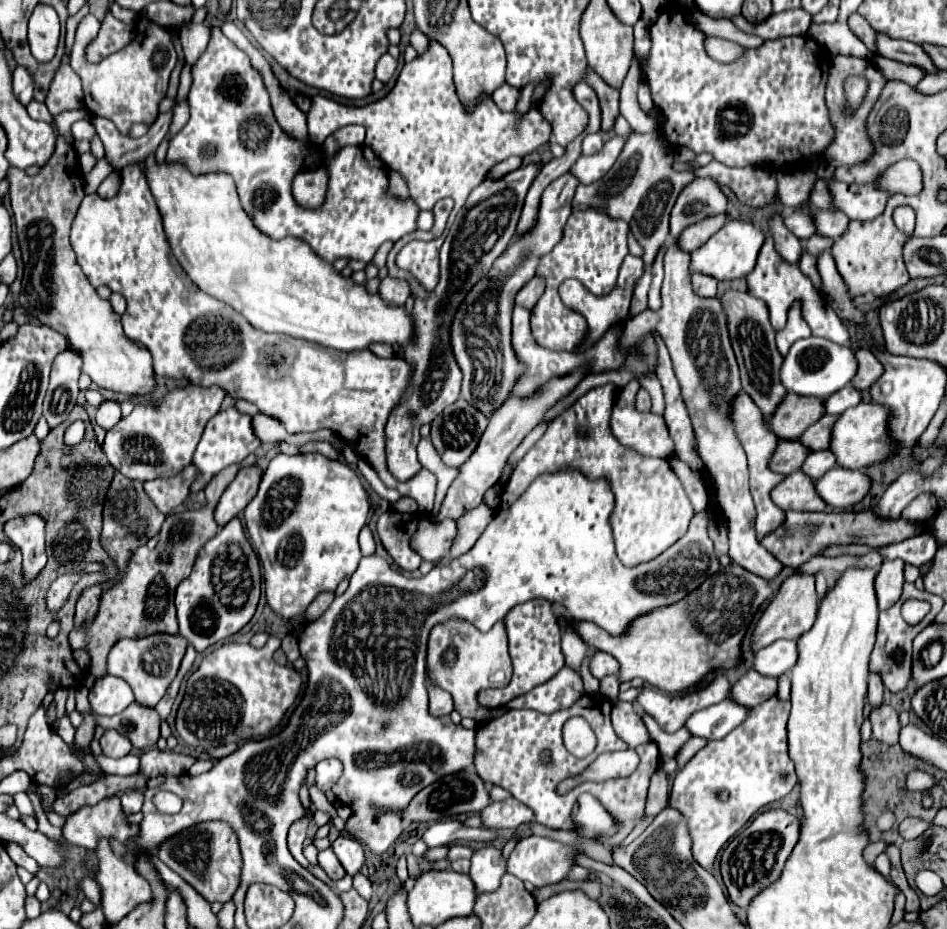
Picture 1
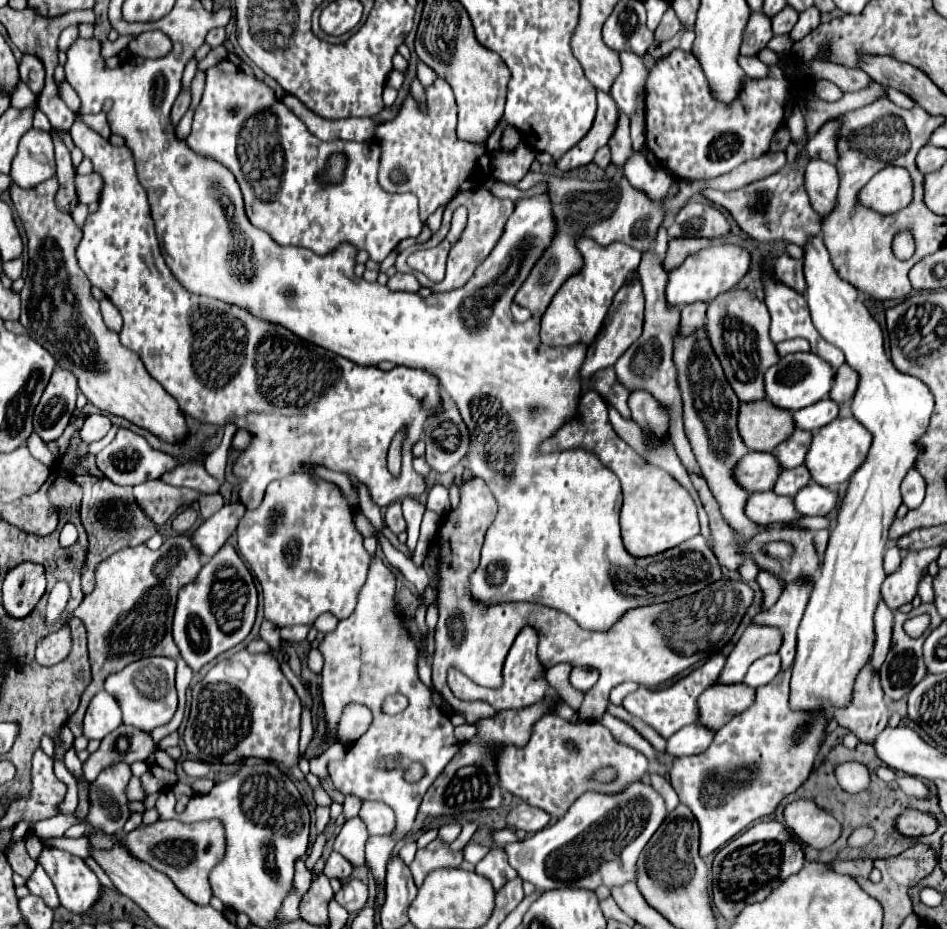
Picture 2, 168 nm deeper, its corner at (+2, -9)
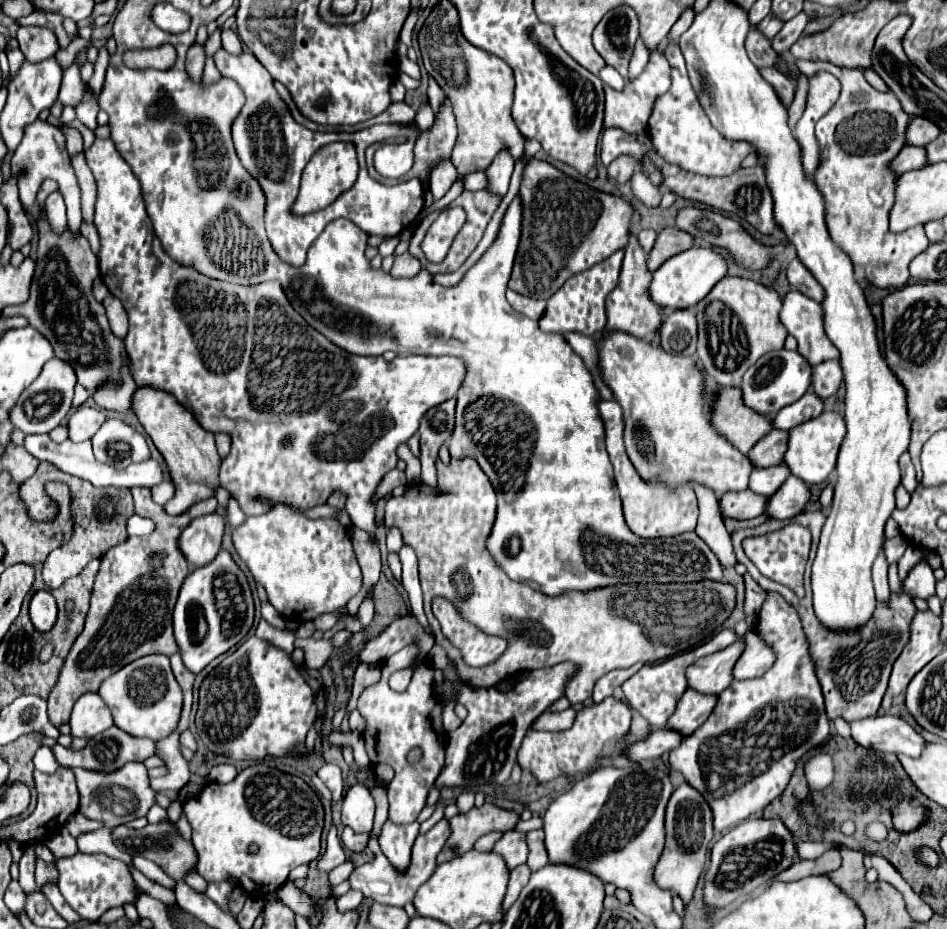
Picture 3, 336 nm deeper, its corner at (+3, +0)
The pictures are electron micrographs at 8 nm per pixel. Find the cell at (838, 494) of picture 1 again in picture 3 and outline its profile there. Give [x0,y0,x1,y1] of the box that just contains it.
[767,477,811,519]

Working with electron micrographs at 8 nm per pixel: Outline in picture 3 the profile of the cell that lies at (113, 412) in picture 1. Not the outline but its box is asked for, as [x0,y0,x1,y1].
[69,405,107,443]

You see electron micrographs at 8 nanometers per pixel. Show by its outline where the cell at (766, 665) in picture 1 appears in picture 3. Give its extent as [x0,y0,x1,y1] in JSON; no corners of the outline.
[733,631,775,679]

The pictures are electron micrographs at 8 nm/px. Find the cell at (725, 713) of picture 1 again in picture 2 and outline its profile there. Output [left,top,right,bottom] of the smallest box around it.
[666,724,712,758]

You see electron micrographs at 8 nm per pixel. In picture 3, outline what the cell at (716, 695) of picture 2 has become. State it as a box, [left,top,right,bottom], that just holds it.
[667,689,719,735]

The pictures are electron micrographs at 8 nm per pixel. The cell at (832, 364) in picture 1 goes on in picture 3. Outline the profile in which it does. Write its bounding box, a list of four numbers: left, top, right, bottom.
[741,349,813,417]

